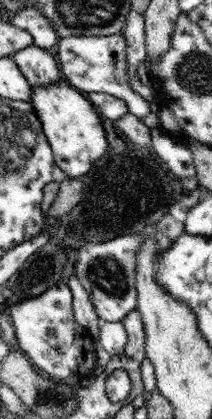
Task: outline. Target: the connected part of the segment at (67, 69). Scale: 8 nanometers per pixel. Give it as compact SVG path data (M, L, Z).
M123 30L109 37L67 37L60 39L57 46L59 64L64 80L83 94L106 92L123 99L134 115L143 118L150 111L150 101L145 100L129 85L127 73L127 41Z

